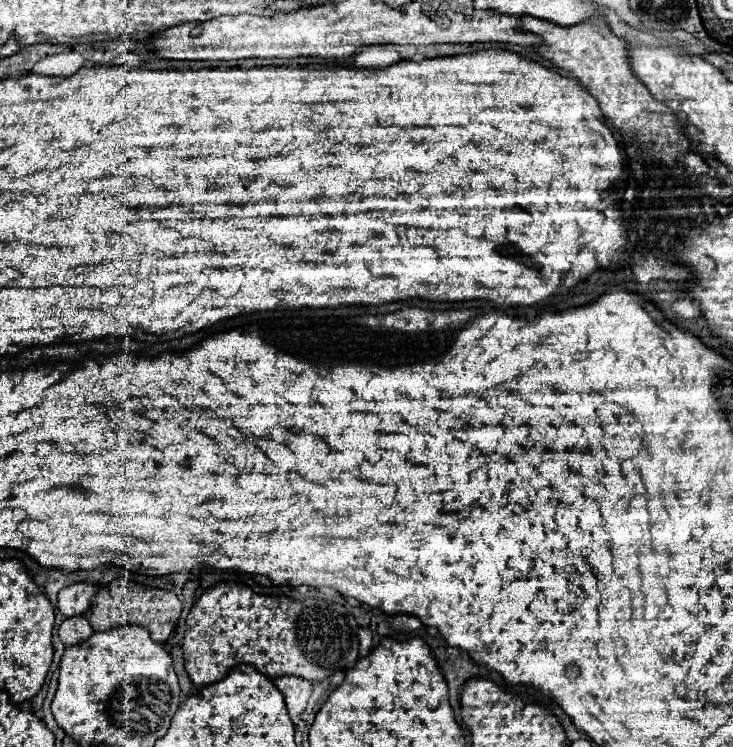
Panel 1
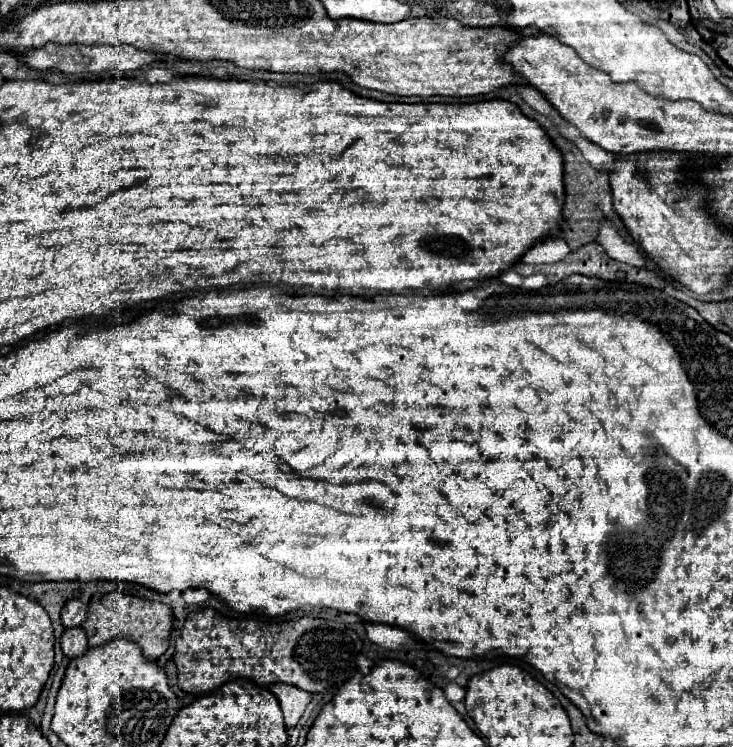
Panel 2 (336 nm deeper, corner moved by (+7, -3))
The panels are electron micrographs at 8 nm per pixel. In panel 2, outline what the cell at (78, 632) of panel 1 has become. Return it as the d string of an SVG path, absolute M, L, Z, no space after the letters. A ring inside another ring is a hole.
M65 628L63 636L61 636L61 650L69 658L83 656L87 650L87 636L85 636L83 628Z

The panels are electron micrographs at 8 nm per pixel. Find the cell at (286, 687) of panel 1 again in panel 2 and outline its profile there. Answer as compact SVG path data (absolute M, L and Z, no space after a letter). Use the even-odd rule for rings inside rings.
M271 684L269 690L277 696L277 700L281 704L281 710L285 716L285 726L293 728L299 722L305 706L309 704L311 694L301 688L289 686L289 684Z

